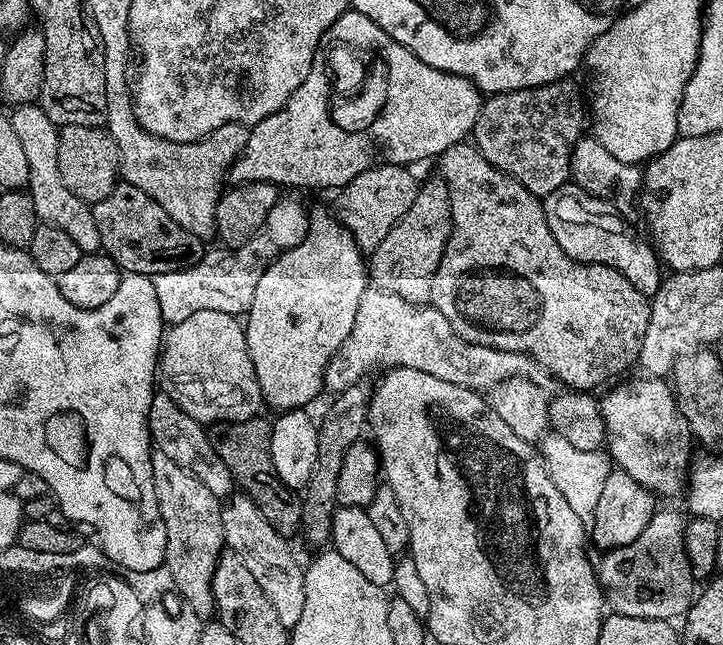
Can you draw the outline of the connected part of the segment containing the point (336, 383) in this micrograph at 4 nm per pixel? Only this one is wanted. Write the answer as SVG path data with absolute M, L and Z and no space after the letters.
M369 286L362 294L362 302L358 304L350 338L346 338L326 366L325 389L332 394L346 390L346 386L354 386L375 368L413 368L458 386L491 390L504 380L528 376L534 364L521 352L507 352L462 339L437 308L417 306L406 302L406 298L398 298L398 294L390 290Z

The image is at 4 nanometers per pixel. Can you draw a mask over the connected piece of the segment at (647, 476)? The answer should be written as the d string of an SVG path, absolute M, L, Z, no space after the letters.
M639 377L612 389L599 401L606 448L613 463L653 495L674 500L683 495L690 466L692 435L677 408L671 385L659 377Z

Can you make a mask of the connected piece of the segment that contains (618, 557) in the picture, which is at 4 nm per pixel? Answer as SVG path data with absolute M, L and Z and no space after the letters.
M653 512L646 530L642 530L634 542L607 549L601 555L604 557L600 564L598 560L600 586L613 613L669 622L675 621L675 616L683 617L687 613L690 607L688 591L694 587L694 581L684 550L686 516L681 512Z

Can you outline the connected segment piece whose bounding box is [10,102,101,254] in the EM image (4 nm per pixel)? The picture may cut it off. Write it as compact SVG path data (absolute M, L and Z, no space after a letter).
M36 102L17 104L11 109L10 115L14 134L18 134L18 142L22 142L22 150L26 153L26 162L30 166L26 191L32 195L37 221L58 226L58 230L63 230L79 246L81 253L99 253L98 225L94 223L90 205L82 198L70 194L70 190L66 190L66 182L62 182L62 174L58 174L58 126L50 122L50 118Z

